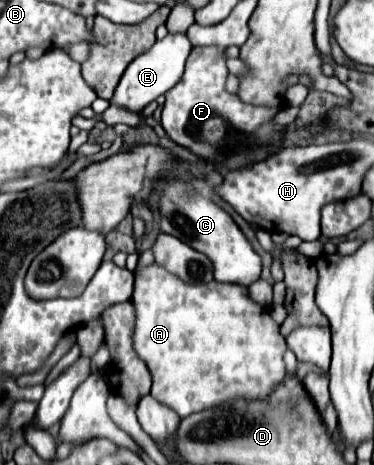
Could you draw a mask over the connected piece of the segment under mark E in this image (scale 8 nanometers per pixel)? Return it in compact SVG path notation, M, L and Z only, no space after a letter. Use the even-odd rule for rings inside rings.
M169 34L165 36L161 42L155 42L151 50L147 50L145 54L137 56L125 70L121 82L117 84L113 98L109 100L109 104L121 106L129 112L141 112L149 102L153 102L155 98L159 98L161 94L165 94L169 88L173 88L185 68L185 60L191 52L191 42L187 40L185 34Z

